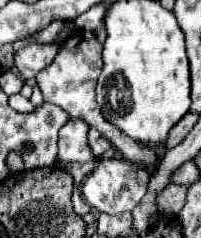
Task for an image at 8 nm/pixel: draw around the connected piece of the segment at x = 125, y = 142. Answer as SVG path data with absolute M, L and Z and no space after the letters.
M76 30L60 46L54 62L36 76L38 86L42 90L42 96L44 96L44 102L60 106L62 110L66 110L70 114L70 118L84 118L86 124L90 124L102 136L106 136L106 140L112 142L112 146L118 148L128 160L154 164L156 162L156 154L152 150L148 150L140 142L128 138L116 126L110 126L110 122L104 120L102 112L98 110L98 104L96 104L96 80L98 80L98 76L102 72L102 56L100 56L100 52L102 52L102 44L96 40L96 36L90 30Z

